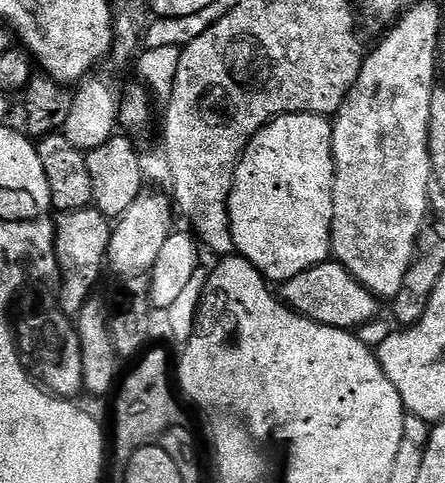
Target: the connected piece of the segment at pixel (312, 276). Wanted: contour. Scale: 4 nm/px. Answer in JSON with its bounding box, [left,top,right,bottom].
[280,261,380,331]

